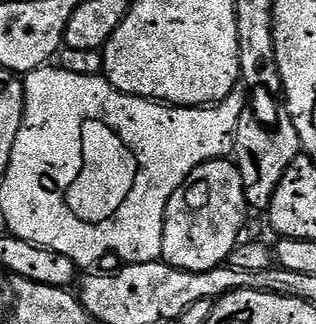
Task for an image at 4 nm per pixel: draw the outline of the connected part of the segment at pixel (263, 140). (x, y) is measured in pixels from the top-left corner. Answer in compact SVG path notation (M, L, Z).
M243 112L235 132L233 160L241 175L245 199L252 210L266 210L273 197L273 191L277 191L277 183L281 183L281 175L285 175L289 163L293 163L293 159L300 156L300 153L299 133L290 119L280 120L278 125L270 129L257 121L254 113Z

